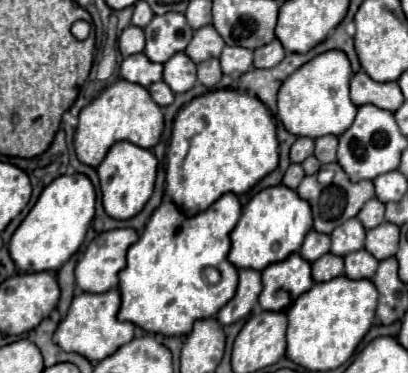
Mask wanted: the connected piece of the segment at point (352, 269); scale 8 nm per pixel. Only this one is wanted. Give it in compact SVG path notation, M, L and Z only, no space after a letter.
M356 250L344 256L344 264L346 264L346 276L352 280L362 280L362 278L372 278L376 274L378 268L378 260L366 252L366 250Z

